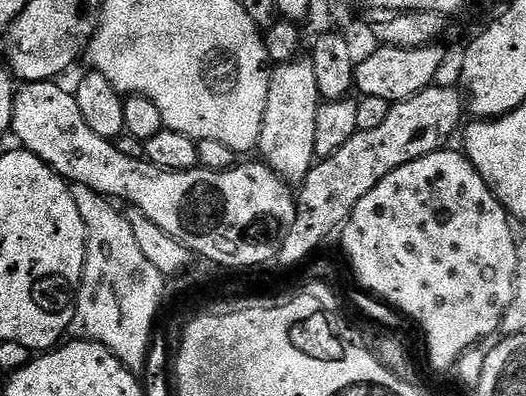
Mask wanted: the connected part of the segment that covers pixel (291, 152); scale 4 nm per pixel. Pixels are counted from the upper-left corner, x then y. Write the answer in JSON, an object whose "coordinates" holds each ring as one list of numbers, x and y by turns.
{"coordinates":[[298,58,290,63,276,65,272,69,257,152,262,155,262,161,290,186,303,184,316,163,315,129,320,103,318,78,312,59]]}

